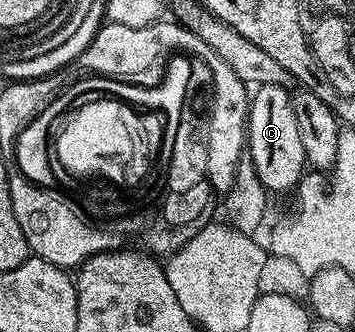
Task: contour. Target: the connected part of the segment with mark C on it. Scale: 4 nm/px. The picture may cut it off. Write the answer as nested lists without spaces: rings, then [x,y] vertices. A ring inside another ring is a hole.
[[[277,84],[255,87],[250,96],[250,107],[246,125],[246,150],[249,152],[253,165],[257,169],[257,177],[261,177],[261,185],[267,187],[268,192],[275,191],[294,192],[298,188],[300,179],[307,167],[307,154],[301,145],[301,136],[297,130],[297,113],[293,113],[292,92]]]

